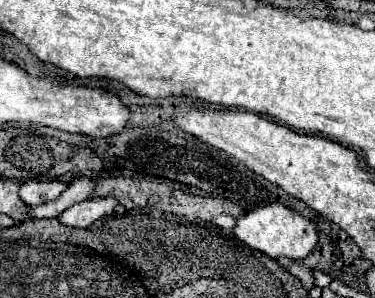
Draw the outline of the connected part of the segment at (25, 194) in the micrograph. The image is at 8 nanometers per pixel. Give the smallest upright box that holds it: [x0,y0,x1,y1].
[20,180,68,206]

